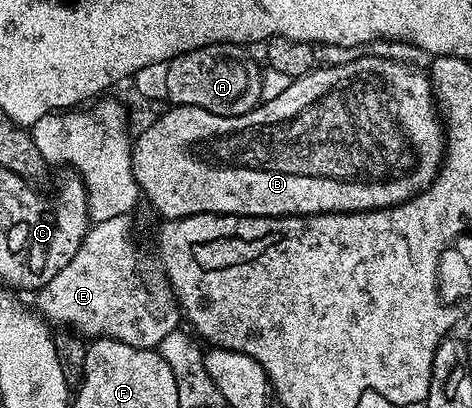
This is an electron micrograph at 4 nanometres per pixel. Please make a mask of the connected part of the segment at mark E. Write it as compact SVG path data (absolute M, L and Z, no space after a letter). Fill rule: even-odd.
M123 215L90 225L79 252L71 256L71 261L55 275L55 280L36 291L35 310L46 323L57 328L68 328L89 340L114 338L140 350L157 348L168 333L182 325L181 308L177 305L176 296L170 291L169 281L164 273L157 268L146 274L141 271L141 258L137 255L136 244L133 243L132 220L130 215Z

